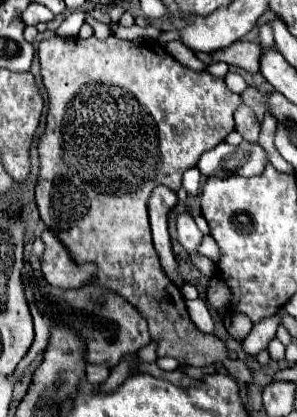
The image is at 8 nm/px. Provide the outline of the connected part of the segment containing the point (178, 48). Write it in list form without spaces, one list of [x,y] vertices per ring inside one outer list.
[[[169,41],[169,43],[165,43],[163,45],[163,49],[167,51],[167,53],[171,53],[171,57],[173,59],[177,59],[181,65],[185,65],[185,67],[191,67],[191,69],[195,69],[195,71],[205,71],[205,63],[203,61],[199,61],[197,57],[195,57],[195,53],[191,51],[191,49],[187,49],[183,43],[179,43],[179,41]]]

